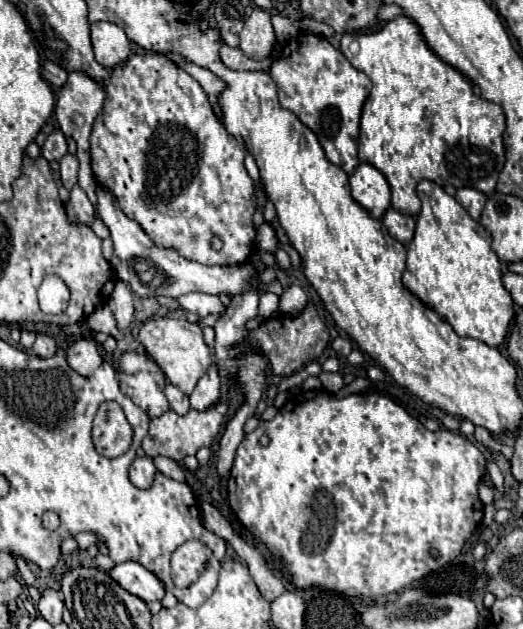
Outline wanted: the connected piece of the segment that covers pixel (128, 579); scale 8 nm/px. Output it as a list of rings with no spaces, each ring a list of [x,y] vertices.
[[[139,562],[117,564],[109,574],[119,582],[121,588],[139,596],[145,602],[161,600],[165,594],[163,582],[153,572],[149,572],[145,566],[141,566]]]

